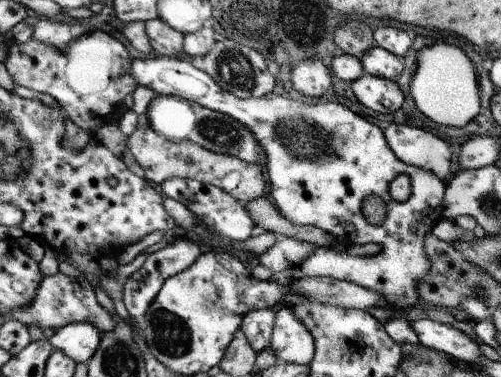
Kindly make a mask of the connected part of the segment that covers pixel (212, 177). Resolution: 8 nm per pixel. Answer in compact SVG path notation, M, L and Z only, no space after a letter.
M146 113L138 117L138 127L133 135L128 137L128 147L145 173L143 179L158 186L173 178L190 178L225 191L243 205L258 200L265 193L266 183L259 165L246 163L226 154L211 152L191 141L167 140L161 134L155 133Z

